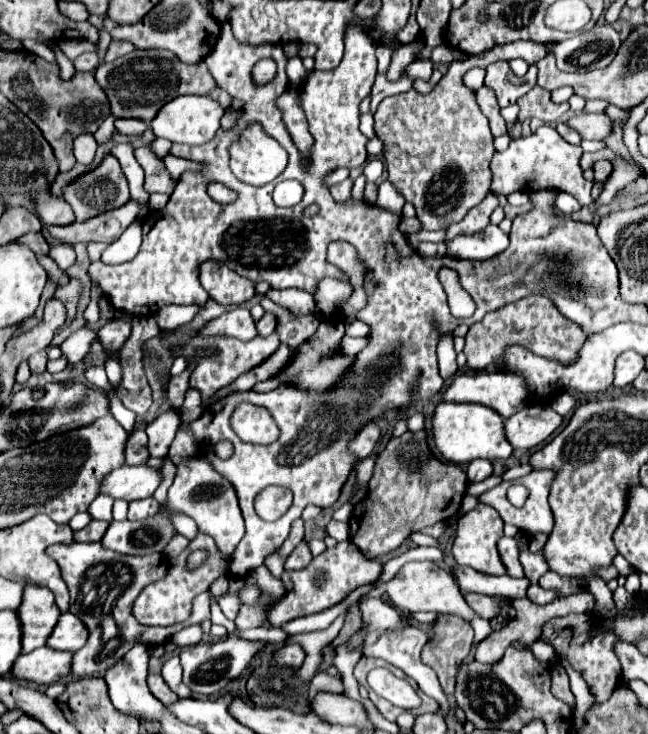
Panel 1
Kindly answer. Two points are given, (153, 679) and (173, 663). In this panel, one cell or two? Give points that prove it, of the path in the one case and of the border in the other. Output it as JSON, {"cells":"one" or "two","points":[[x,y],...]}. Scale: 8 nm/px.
{"cells":"two","points":[[161,674],[164,677],[166,684],[168,684],[168,686],[171,688],[171,691],[174,691],[179,696],[179,699]]}

